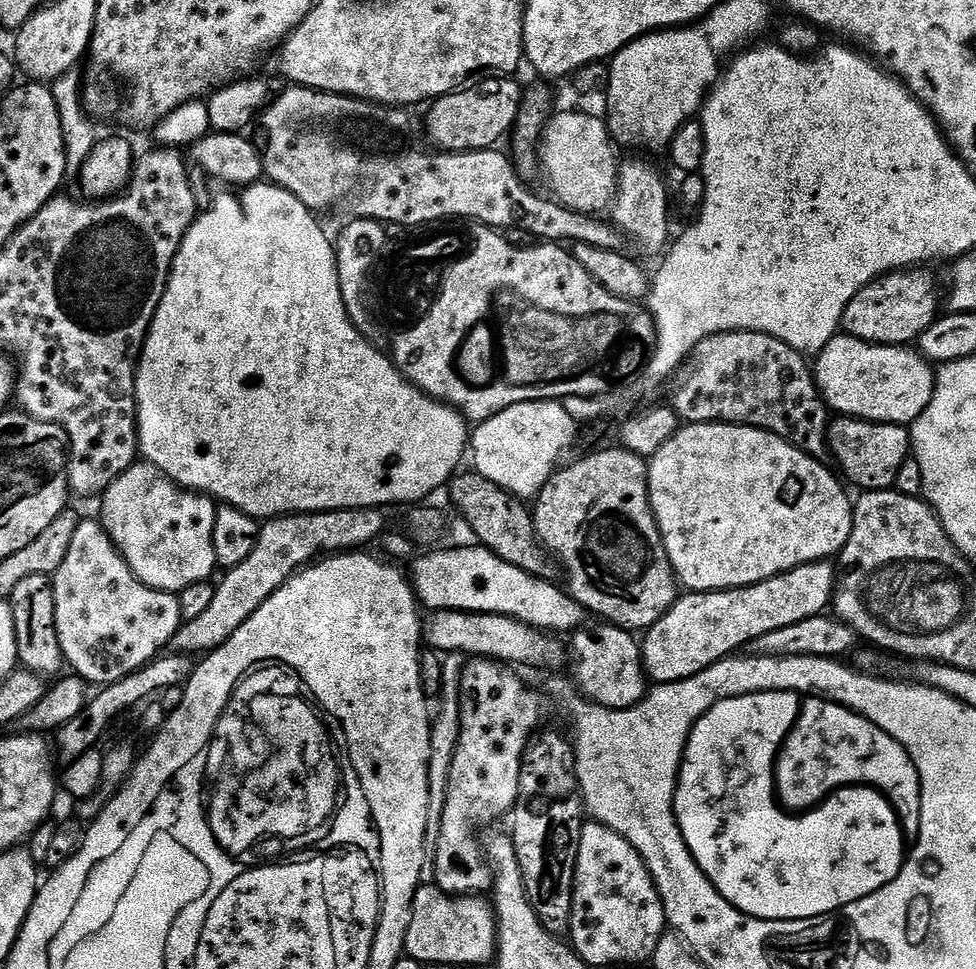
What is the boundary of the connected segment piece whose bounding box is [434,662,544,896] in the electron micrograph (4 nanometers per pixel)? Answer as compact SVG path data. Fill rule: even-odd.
M496 662L472 663L465 667L463 673L460 743L453 754L452 769L449 771L447 798L434 864L435 887L449 896L481 895L483 888L485 891L491 885L494 877L482 855L482 844L479 844L476 834L491 820L504 815L507 817L513 811L518 795L520 764L524 760L528 741L541 727L540 719L544 716L541 693L527 692L523 682L514 673L507 672L512 670Z

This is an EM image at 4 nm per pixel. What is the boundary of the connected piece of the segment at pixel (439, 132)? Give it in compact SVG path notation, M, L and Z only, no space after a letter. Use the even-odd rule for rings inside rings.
M516 78L485 80L468 91L441 96L428 112L428 132L436 139L435 147L449 152L488 150L507 137L520 113L522 91Z

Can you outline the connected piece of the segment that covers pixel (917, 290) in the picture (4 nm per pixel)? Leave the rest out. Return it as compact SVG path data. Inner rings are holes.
M901 270L887 276L873 279L871 284L860 290L851 299L844 311L842 328L849 336L857 336L859 340L866 340L870 344L894 344L908 346L919 341L921 334L937 319L936 288L924 270Z

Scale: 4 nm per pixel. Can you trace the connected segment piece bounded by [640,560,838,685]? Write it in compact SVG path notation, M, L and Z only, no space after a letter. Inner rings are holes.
M813 560L811 564L803 564L789 572L778 574L769 580L751 584L745 588L727 588L721 592L688 592L672 603L662 618L654 622L642 636L640 659L649 681L657 685L676 684L680 680L688 680L696 676L719 660L727 660L733 654L739 653L743 644L751 640L763 641L766 634L782 630L786 626L794 626L811 616L821 615L824 608L834 600L838 568L828 560Z

